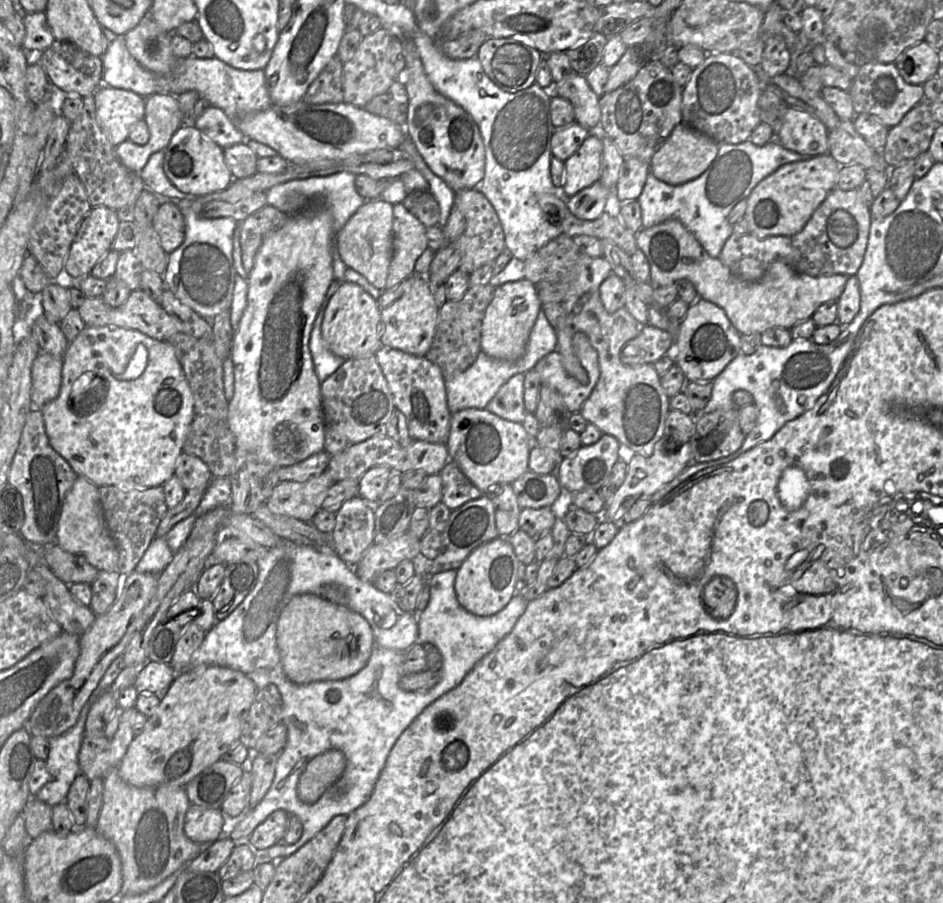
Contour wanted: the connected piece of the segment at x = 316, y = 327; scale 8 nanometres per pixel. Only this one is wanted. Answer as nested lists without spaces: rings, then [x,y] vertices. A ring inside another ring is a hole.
[[[335,280],[332,281],[329,289],[327,290],[323,303],[319,309],[319,312],[316,316],[312,328],[312,333],[310,335],[311,342],[309,342],[309,347],[311,347],[312,349],[310,350],[310,352],[313,360],[315,373],[320,383],[322,383],[330,375],[332,375],[346,361],[346,359],[335,355],[327,348],[321,334],[321,325],[325,309],[328,305],[330,298],[337,291],[340,285],[340,282],[337,282]]]

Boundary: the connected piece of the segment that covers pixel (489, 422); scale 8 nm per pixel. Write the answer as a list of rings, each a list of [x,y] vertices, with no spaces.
[[[469,408],[451,416],[451,427],[446,446],[449,459],[454,461],[465,476],[483,493],[490,494],[500,485],[512,484],[529,470],[529,454],[533,440],[525,431],[522,423],[505,420],[486,409]]]

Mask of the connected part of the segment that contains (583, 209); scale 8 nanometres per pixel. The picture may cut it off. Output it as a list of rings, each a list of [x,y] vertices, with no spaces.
[[[598,181],[574,196],[566,197],[566,205],[576,217],[594,220],[605,211],[612,192],[615,191],[606,188]]]

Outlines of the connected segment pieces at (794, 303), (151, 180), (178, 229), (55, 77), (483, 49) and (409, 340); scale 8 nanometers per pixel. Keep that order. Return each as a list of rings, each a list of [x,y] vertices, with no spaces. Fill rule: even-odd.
[[[669,219],[636,234],[637,246],[646,255],[650,265],[651,282],[655,287],[668,286],[681,279],[691,281],[699,297],[721,307],[736,330],[742,334],[762,334],[773,328],[790,330],[801,321],[810,319],[814,312],[827,301],[837,301],[850,276],[810,276],[795,272],[781,260],[770,264],[763,277],[757,281],[744,281],[734,276],[718,258],[711,257],[692,232],[677,219]]]
[[[164,151],[156,152],[150,156],[147,164],[139,173],[145,186],[157,196],[191,200],[198,197],[186,194],[172,184],[164,172],[163,161]]]
[[[173,201],[160,204],[153,218],[152,227],[159,236],[163,250],[168,254],[176,250],[184,241],[184,217]]]
[[[55,41],[47,50],[39,55],[36,55],[33,62],[39,63],[45,70],[50,82],[53,86],[58,87],[67,97],[71,98],[86,98],[93,95],[102,86],[103,77],[103,60],[101,57],[93,56],[75,44],[69,41]]]
[[[488,38],[479,47],[476,58],[484,72],[500,89],[515,93],[536,82],[536,75],[543,56],[539,50],[517,38]]]
[[[413,274],[412,277],[410,288],[391,305],[381,309],[380,342],[382,346],[415,356],[425,356],[435,334],[439,307],[431,294],[426,276]]]

